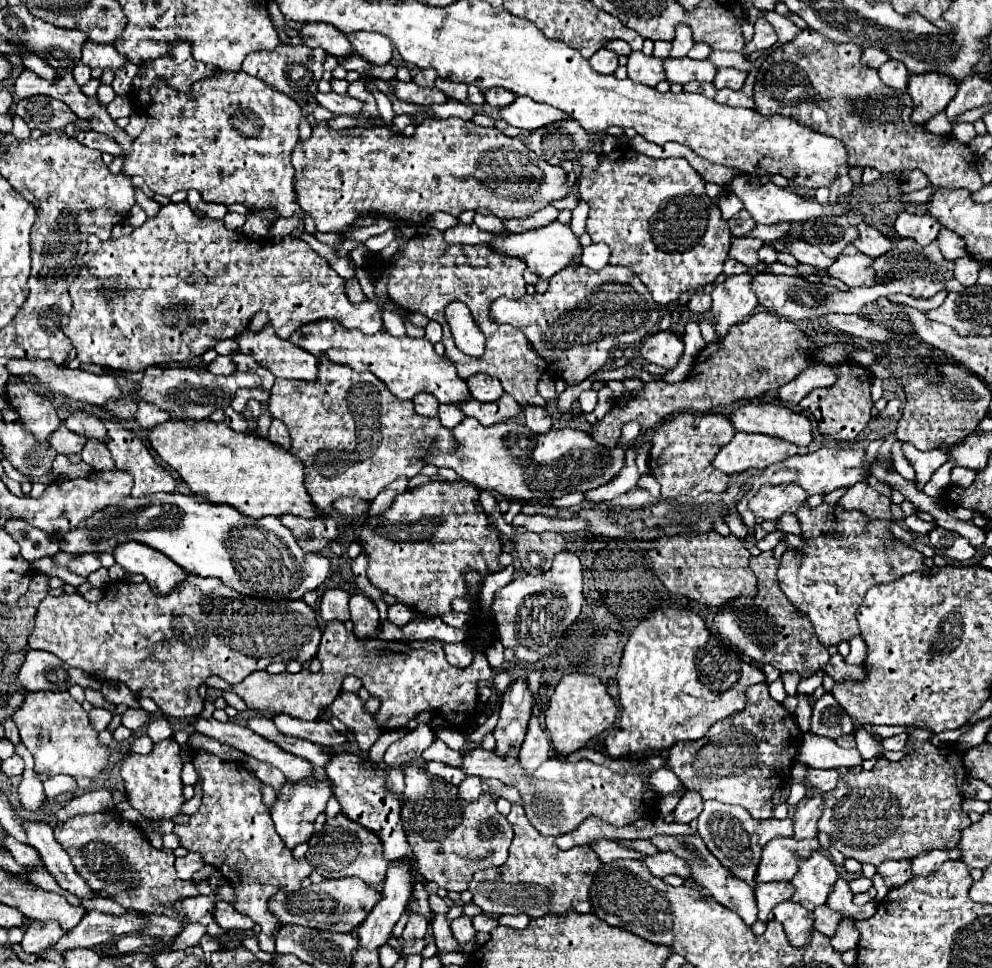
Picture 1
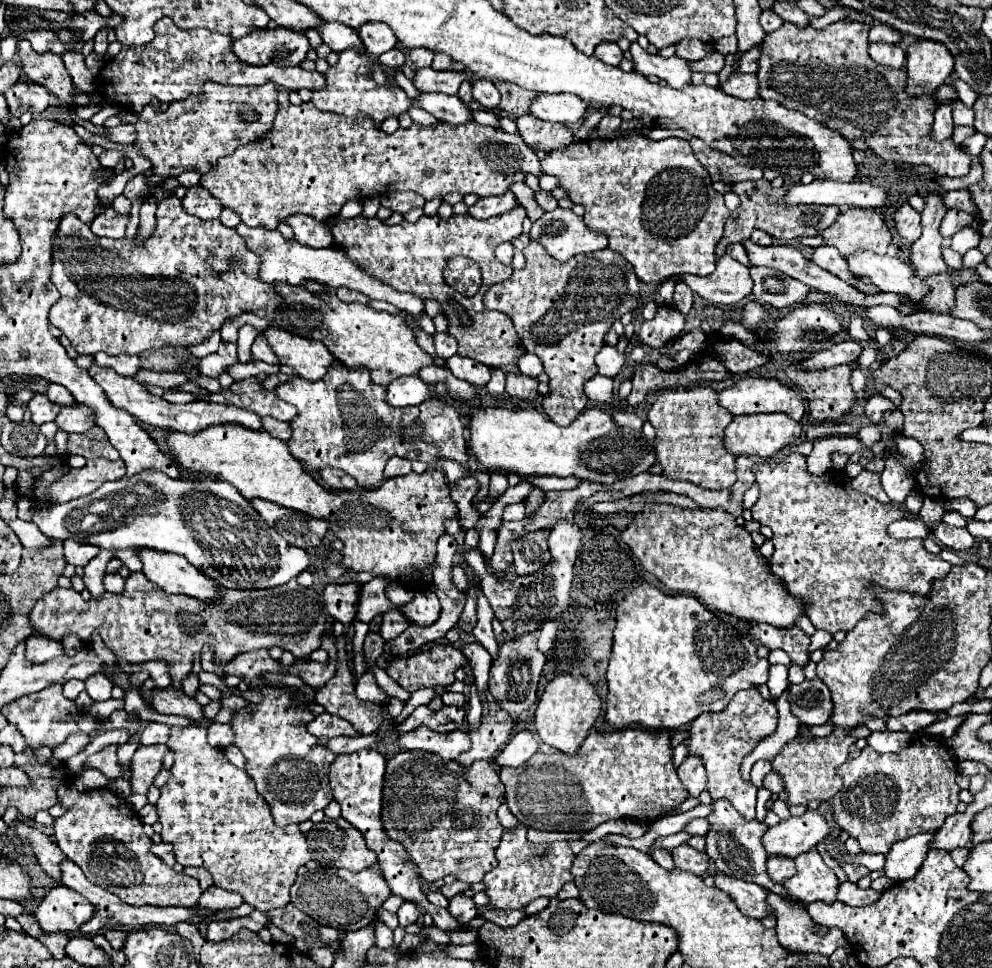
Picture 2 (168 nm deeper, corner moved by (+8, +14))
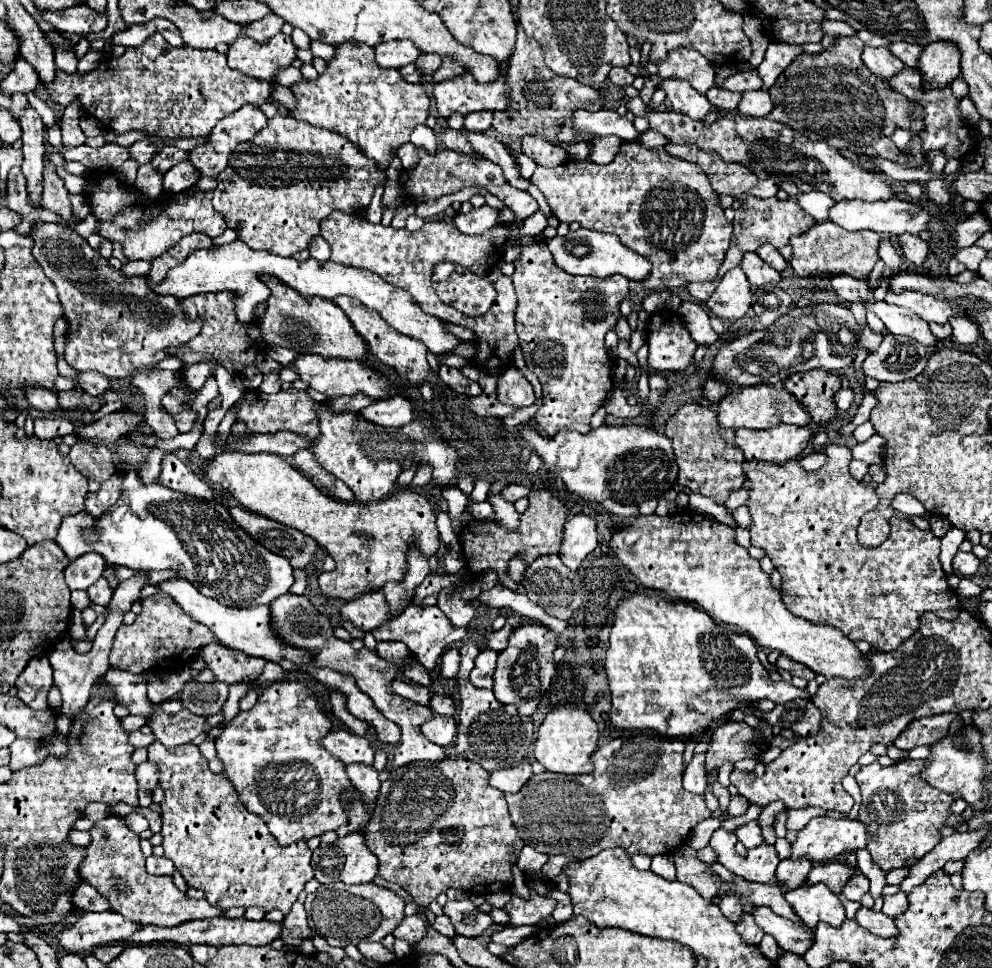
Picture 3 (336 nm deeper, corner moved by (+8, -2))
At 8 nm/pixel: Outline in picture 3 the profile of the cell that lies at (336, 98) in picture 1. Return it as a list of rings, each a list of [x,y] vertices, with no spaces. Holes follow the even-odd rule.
[[[160,34],[150,36],[138,48],[126,48],[122,58],[104,58],[96,70],[88,74],[66,74],[62,70],[56,72],[54,82],[46,88],[50,98],[62,106],[78,98],[82,108],[98,118],[106,128],[122,134],[128,130],[140,130],[144,134],[152,134],[158,138],[196,138],[208,136],[214,124],[226,114],[238,110],[244,104],[262,106],[272,98],[272,84],[264,80],[254,80],[240,72],[234,72],[226,64],[226,56],[216,50],[200,50],[200,48],[174,48]]]

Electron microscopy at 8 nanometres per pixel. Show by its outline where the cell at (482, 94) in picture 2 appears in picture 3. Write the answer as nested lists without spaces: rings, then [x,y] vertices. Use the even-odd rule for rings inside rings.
[[[472,112],[464,120],[464,128],[472,132],[486,132],[492,126],[492,112]]]

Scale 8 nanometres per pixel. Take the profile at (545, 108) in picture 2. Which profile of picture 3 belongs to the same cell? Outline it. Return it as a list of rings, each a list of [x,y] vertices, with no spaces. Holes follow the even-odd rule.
[[[580,110],[574,112],[572,116],[572,128],[576,132],[592,134],[592,136],[610,136],[616,134],[622,140],[636,140],[640,132],[636,132],[634,124],[626,120],[626,116],[618,116],[614,110],[598,110],[598,112],[588,112]]]

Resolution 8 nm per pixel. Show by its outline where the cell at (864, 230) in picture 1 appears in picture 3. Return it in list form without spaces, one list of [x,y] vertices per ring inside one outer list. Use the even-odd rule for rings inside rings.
[[[830,220],[818,222],[808,232],[794,236],[790,240],[790,244],[794,248],[790,266],[794,268],[794,272],[798,276],[818,276],[824,272],[840,272],[840,274],[850,274],[854,278],[866,280],[868,274],[872,272],[874,264],[880,260],[880,256],[878,256],[880,238],[882,236],[878,236],[878,232],[870,232],[870,230],[848,232]]]

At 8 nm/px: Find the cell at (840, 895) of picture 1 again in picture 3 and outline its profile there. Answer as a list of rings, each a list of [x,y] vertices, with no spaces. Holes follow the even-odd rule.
[[[862,906],[858,912],[856,912],[856,922],[860,926],[864,926],[866,930],[870,930],[872,934],[876,936],[896,936],[898,930],[894,928],[894,918],[886,916],[884,912],[876,912],[872,908],[866,908]]]

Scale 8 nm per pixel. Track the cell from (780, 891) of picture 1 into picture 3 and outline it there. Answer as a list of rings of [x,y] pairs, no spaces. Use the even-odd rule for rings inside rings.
[[[806,858],[782,860],[776,870],[776,880],[778,880],[778,886],[782,886],[782,892],[798,888],[806,880],[810,868],[812,868],[812,862]]]

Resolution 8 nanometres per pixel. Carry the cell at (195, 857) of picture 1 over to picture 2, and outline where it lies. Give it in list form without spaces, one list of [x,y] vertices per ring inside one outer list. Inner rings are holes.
[[[160,842],[160,844],[152,844],[152,852],[162,858],[168,866],[174,866],[176,860],[174,860],[174,852],[172,852],[172,844],[166,844],[166,842]]]

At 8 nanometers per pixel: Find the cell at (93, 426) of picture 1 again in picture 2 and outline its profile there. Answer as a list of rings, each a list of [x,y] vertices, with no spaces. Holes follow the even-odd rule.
[[[50,384],[50,386],[48,386],[48,390],[46,390],[46,396],[48,396],[48,400],[50,400],[50,402],[62,404],[62,406],[76,404],[74,396],[72,396],[66,388],[62,388],[62,386],[58,386],[58,384]]]

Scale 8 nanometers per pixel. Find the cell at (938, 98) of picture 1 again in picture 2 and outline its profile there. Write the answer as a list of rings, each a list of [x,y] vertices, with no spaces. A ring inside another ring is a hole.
[[[916,40],[908,46],[906,54],[906,94],[910,96],[934,94],[954,70],[954,58],[950,50],[940,42]]]

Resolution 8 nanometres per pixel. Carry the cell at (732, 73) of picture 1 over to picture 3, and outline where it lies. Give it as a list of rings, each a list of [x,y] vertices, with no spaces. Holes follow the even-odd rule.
[[[770,44],[766,54],[764,54],[762,64],[756,68],[758,76],[762,76],[762,82],[764,82],[762,88],[768,90],[770,84],[774,84],[774,80],[786,70],[786,64],[790,64],[798,54],[802,54],[800,46],[794,46],[794,44],[784,44],[784,46]]]

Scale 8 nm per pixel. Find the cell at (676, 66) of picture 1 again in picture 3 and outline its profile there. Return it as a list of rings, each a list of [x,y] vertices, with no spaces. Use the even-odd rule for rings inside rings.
[[[756,70],[752,72],[738,72],[732,74],[730,78],[724,80],[724,84],[720,88],[724,90],[732,90],[732,92],[746,92],[746,90],[758,90],[762,86],[760,76],[756,74]]]

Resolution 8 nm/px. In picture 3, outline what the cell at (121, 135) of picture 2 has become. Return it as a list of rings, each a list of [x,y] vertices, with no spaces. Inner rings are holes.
[[[142,140],[142,142],[134,142],[128,148],[128,152],[130,152],[130,158],[136,160],[138,164],[148,164],[156,152],[156,146],[150,140]]]

